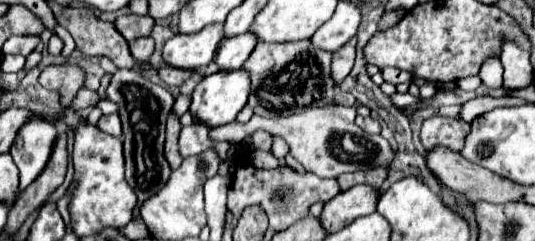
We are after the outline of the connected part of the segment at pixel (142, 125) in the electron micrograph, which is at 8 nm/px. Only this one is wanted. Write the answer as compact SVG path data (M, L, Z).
M117 70L107 88L107 98L119 104L119 118L123 122L123 144L125 144L125 178L135 190L139 202L151 198L169 180L171 168L163 154L165 142L165 120L175 98L163 88L141 76L137 70Z

